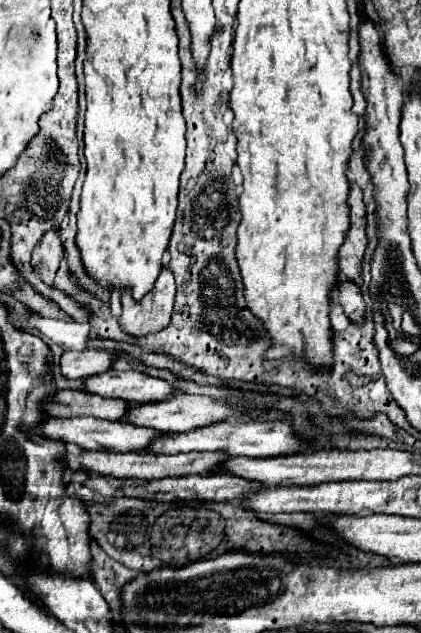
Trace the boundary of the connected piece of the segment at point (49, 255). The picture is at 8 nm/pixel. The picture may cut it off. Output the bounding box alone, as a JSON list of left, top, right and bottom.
[32,229,64,285]

